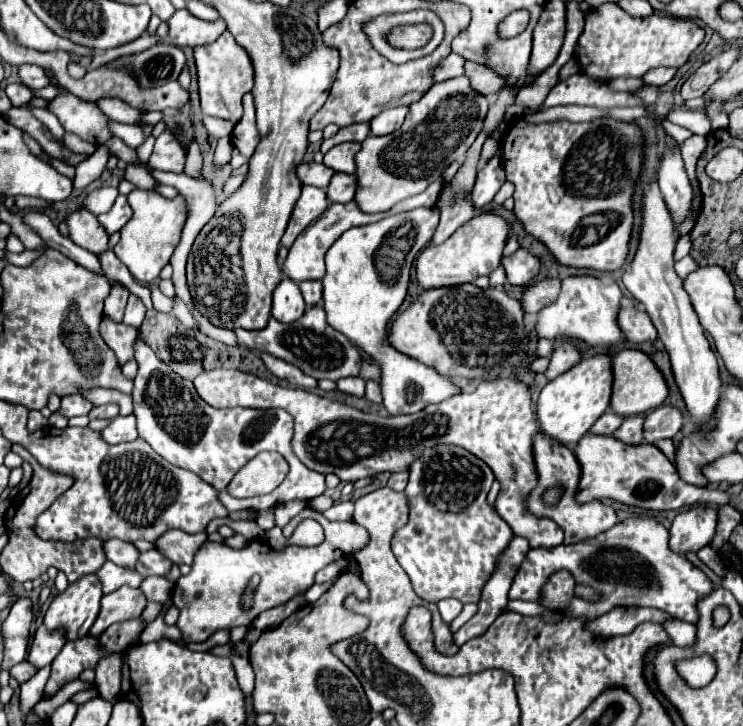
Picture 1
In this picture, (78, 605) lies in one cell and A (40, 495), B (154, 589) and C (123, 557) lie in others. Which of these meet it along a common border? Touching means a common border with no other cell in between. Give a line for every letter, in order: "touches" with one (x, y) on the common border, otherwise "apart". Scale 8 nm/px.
A: touches (82, 577)
B: apart
C: apart

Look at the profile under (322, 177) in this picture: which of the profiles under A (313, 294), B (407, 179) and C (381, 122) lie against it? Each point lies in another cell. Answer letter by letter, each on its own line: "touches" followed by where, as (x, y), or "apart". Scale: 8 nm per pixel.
A: apart
B: apart
C: apart

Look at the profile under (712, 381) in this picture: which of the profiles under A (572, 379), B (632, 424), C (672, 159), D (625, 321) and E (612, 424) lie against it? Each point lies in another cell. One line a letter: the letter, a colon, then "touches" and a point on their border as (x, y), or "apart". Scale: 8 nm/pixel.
A: apart
B: apart
C: touches (666, 206)
D: touches (650, 321)
E: apart

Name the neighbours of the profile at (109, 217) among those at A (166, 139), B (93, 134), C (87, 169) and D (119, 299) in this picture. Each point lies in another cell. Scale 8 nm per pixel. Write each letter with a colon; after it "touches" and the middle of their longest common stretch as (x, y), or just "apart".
A: apart
B: apart
C: apart
D: apart

